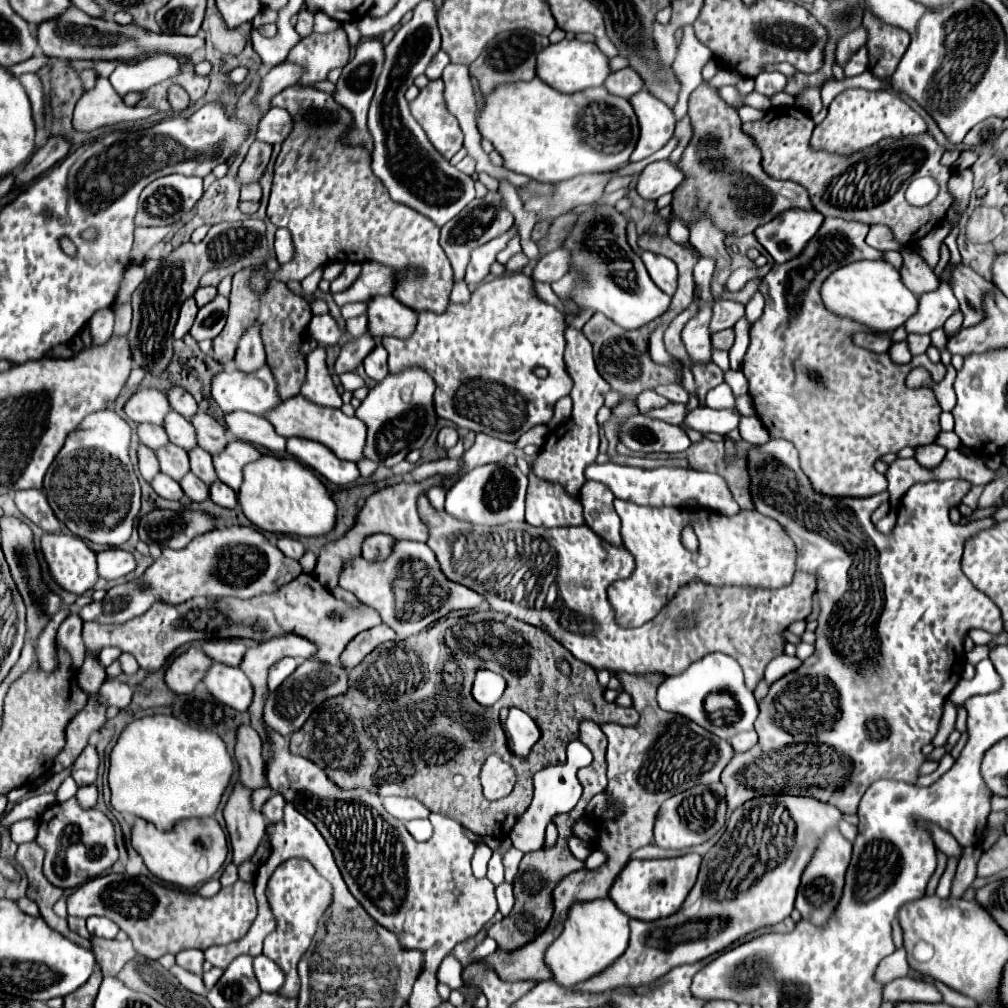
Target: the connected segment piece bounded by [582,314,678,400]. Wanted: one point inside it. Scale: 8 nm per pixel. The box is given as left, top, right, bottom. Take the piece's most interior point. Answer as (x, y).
(622, 357)

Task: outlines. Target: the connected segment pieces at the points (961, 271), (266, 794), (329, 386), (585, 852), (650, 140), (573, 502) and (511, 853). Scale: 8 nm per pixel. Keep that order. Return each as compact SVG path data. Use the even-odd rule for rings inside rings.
M960 264L954 274L946 268L942 272L942 280L950 280L954 284L954 294L960 302L960 310L964 312L964 326L974 326L984 320L984 290L996 290L992 282L984 280L980 274Z
M262 786L262 788L258 788L254 794L252 794L252 804L254 804L254 808L256 810L260 810L262 808L262 804L272 796L272 788L270 786Z
M316 346L308 354L306 364L308 364L308 374L306 374L306 384L302 386L300 394L320 406L342 408L342 398L332 382L330 370L326 366L326 348Z
M572 836L570 840L568 840L568 846L570 846L570 850L572 850L572 854L578 858L578 860L586 860L588 856L590 856L590 846L584 842L584 840L580 840L578 836Z
M640 90L640 94L634 94L628 102L632 104L640 124L640 138L630 156L630 162L638 162L660 150L672 138L676 118L674 112L648 90Z
M534 472L528 474L526 522L532 526L580 526L585 523L582 502L570 496L558 482L544 482Z
M510 848L510 850L504 852L504 856L502 856L502 862L504 862L504 878L506 878L508 882L512 882L512 878L516 876L520 860L522 860L522 852L520 852L520 850Z

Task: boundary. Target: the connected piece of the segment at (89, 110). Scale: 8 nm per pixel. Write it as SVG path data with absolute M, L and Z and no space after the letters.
M98 78L92 90L86 90L73 113L73 127L80 132L92 132L102 126L112 126L128 120L140 120L154 114L154 108L126 106L114 92L108 78Z

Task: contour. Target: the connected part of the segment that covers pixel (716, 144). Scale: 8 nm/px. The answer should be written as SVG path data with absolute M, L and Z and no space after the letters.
M706 82L700 84L690 94L688 116L690 116L690 124L692 124L692 138L682 154L682 160L678 162L678 168L682 170L684 180L680 182L680 188L676 186L676 190L672 192L670 220L678 218L684 222L684 226L688 226L688 218L696 218L694 212L700 206L700 202L696 202L696 194L700 194L700 198L704 198L704 202L708 202L708 214L712 214L712 218L716 218L716 226L720 226L720 230L724 230L724 234L728 234L728 236L746 236L746 234L754 232L760 224L770 222L774 216L778 216L780 212L784 212L788 208L804 208L804 210L812 208L812 204L808 202L808 192L800 184L774 180L762 170L760 148L748 134L744 134L740 130L742 122L738 118L738 112L734 108L730 108L724 100L720 100L716 90L706 86Z

